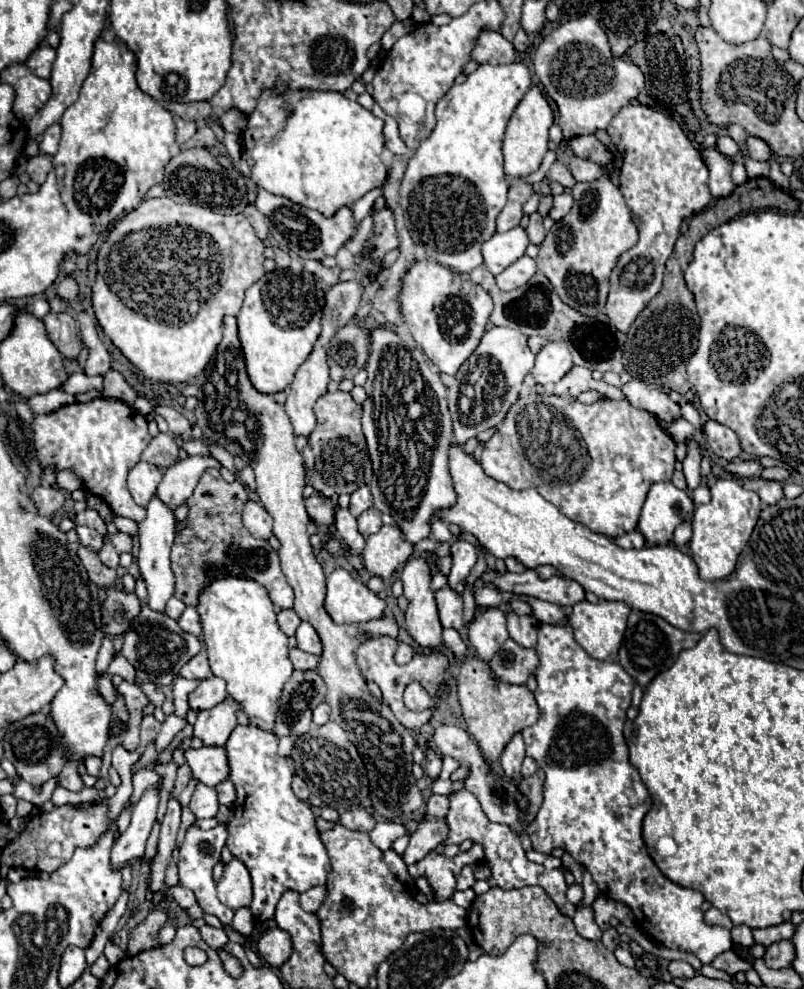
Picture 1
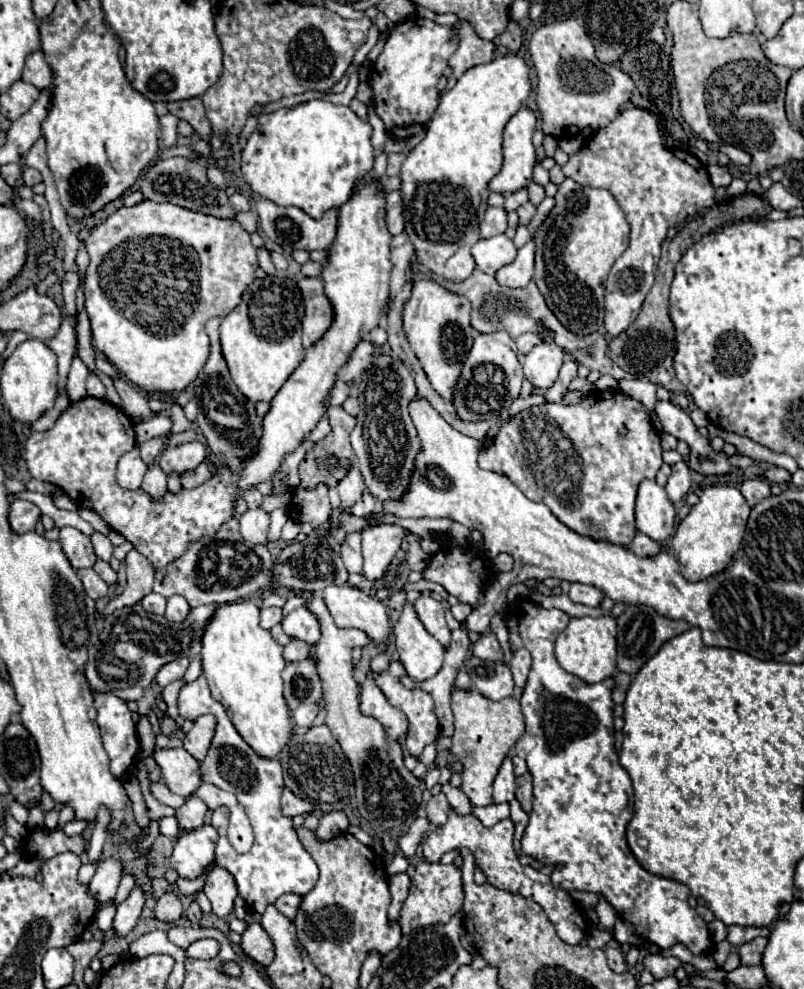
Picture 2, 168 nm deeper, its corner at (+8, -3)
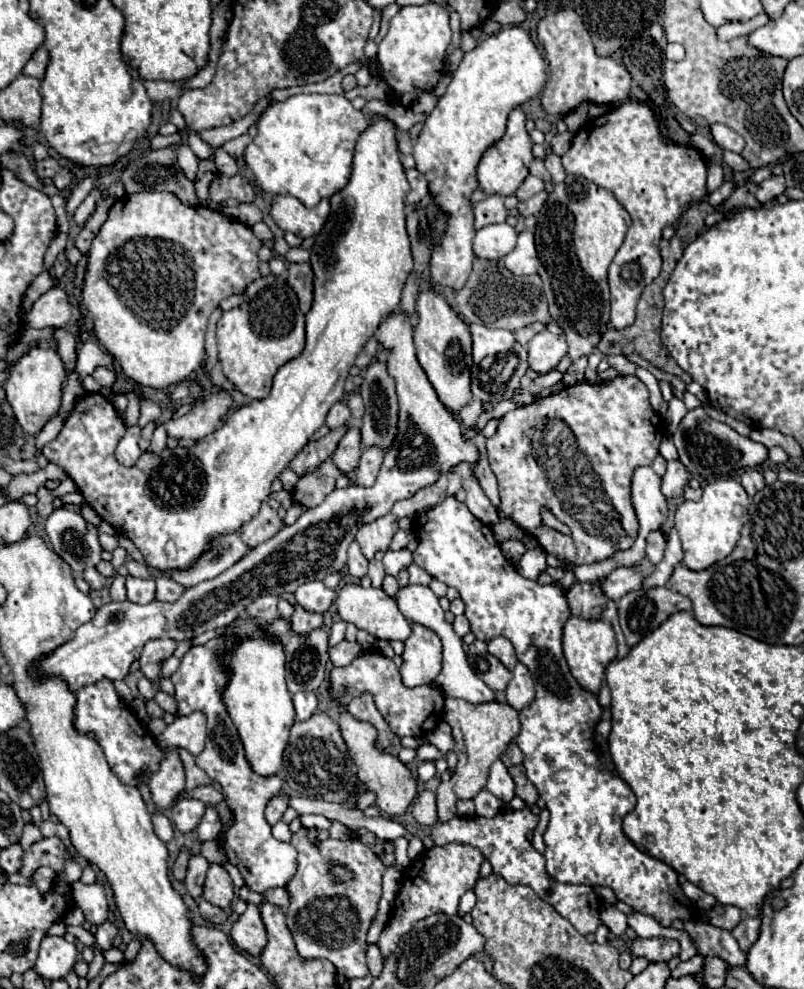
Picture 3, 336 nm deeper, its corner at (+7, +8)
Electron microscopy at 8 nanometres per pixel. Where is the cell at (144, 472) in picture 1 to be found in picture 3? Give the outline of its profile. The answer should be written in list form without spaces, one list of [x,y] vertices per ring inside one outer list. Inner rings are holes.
[[[129,426],[125,436],[121,438],[121,442],[117,444],[117,450],[115,450],[115,456],[117,456],[117,462],[123,464],[123,466],[133,466],[139,458],[141,458],[141,448],[139,448],[139,436],[141,436],[141,428],[139,426]]]

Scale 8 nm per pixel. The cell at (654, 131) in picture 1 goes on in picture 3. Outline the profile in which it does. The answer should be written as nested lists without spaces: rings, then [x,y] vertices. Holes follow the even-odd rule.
[[[627,100],[615,110],[591,118],[575,134],[571,148],[563,154],[563,168],[567,174],[593,180],[601,188],[611,188],[633,220],[623,246],[609,266],[611,326],[617,330],[627,328],[635,322],[635,306],[643,288],[659,276],[661,230],[667,224],[673,226],[691,202],[709,194],[705,158],[693,146],[663,142],[651,108],[637,100]]]

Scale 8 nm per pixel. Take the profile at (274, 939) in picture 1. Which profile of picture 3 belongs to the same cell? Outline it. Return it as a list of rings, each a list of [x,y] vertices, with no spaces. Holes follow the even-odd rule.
[[[249,904],[245,914],[241,914],[233,924],[231,938],[241,950],[249,952],[251,956],[259,956],[263,952],[263,948],[267,946],[267,930],[255,904]]]

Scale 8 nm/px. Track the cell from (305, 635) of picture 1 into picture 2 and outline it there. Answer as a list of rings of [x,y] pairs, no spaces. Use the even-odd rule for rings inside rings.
[[[306,605],[288,613],[282,619],[282,629],[286,635],[290,635],[294,639],[302,639],[310,645],[314,645],[320,639],[320,623]]]

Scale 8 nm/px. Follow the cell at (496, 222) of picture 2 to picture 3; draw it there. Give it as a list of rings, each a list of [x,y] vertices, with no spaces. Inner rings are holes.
[[[491,194],[481,202],[475,202],[473,206],[475,210],[475,230],[489,226],[489,224],[497,224],[497,222],[505,222],[509,212],[503,206],[503,196],[499,194]]]

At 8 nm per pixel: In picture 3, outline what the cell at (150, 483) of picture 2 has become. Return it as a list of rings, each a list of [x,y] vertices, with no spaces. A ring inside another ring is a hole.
[[[157,424],[155,432],[153,432],[153,440],[151,440],[151,446],[147,448],[147,452],[151,454],[159,454],[167,448],[167,434],[165,434],[165,426],[163,424]]]

